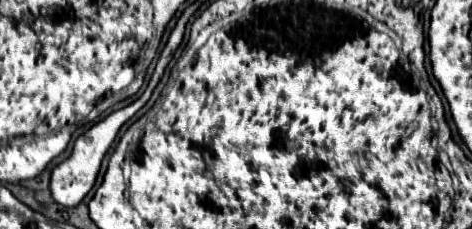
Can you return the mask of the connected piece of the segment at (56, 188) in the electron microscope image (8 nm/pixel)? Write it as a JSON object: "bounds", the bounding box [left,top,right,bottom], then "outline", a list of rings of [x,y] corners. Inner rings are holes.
{"bounds":[51,72,164,208],"outline":[[[153,72],[148,86],[139,100],[135,100],[133,104],[129,104],[129,106],[125,106],[125,108],[121,108],[121,110],[111,112],[105,120],[101,120],[99,124],[91,126],[85,134],[81,134],[81,136],[75,140],[75,146],[73,146],[71,156],[69,156],[65,162],[61,162],[61,164],[53,170],[53,174],[51,174],[51,194],[53,194],[53,200],[55,200],[57,204],[75,208],[75,206],[89,194],[89,190],[95,186],[95,178],[97,178],[97,174],[99,174],[101,160],[103,160],[107,148],[113,144],[119,128],[121,128],[127,120],[131,120],[131,118],[147,104],[147,100],[151,98],[163,74],[164,72]]]}

